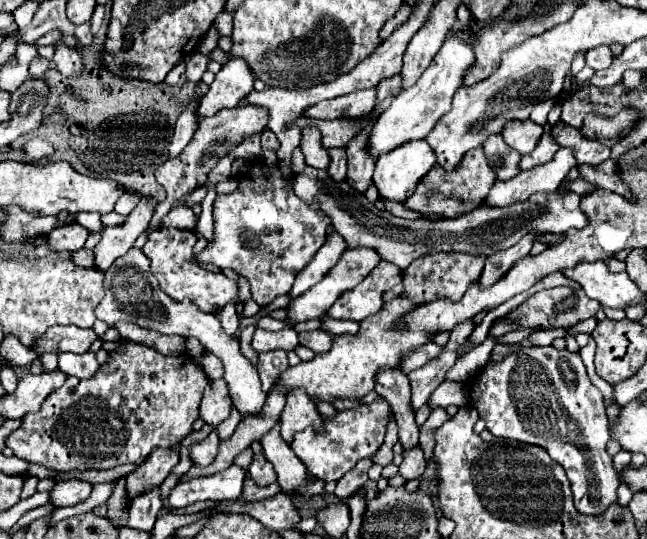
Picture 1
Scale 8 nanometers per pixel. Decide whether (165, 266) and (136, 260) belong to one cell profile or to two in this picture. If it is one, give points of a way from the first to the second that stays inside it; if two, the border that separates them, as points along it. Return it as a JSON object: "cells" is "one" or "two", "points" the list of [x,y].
{"cells":"two","points":[[142,250],[150,259],[150,270],[158,279],[161,291],[164,291],[170,298],[177,301],[188,299],[202,312],[216,315]]}

